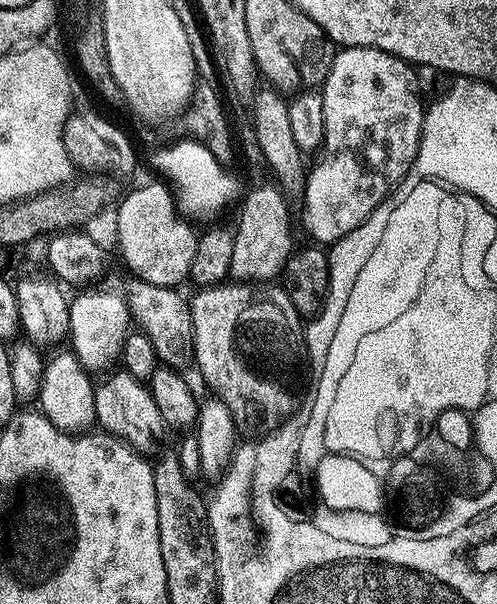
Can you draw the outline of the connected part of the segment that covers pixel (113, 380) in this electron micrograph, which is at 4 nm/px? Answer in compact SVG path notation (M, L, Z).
M112 370L105 376L108 377L101 384L99 381L95 385L95 423L109 436L125 440L137 452L148 454L148 451L155 446L156 440L163 438L164 432L166 433L166 425L162 414L158 414L158 406L155 405L145 381L134 378L123 370Z

